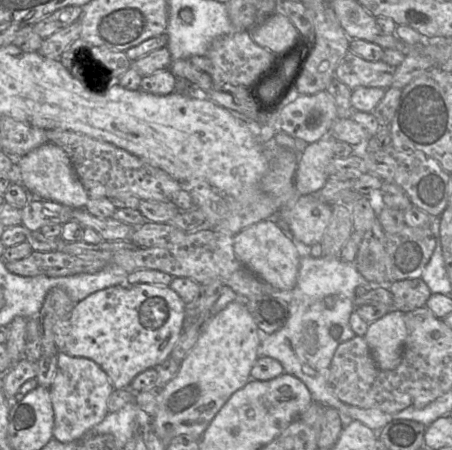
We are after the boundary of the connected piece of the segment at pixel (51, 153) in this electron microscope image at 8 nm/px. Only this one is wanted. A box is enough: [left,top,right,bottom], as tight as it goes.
[16,142,89,209]

